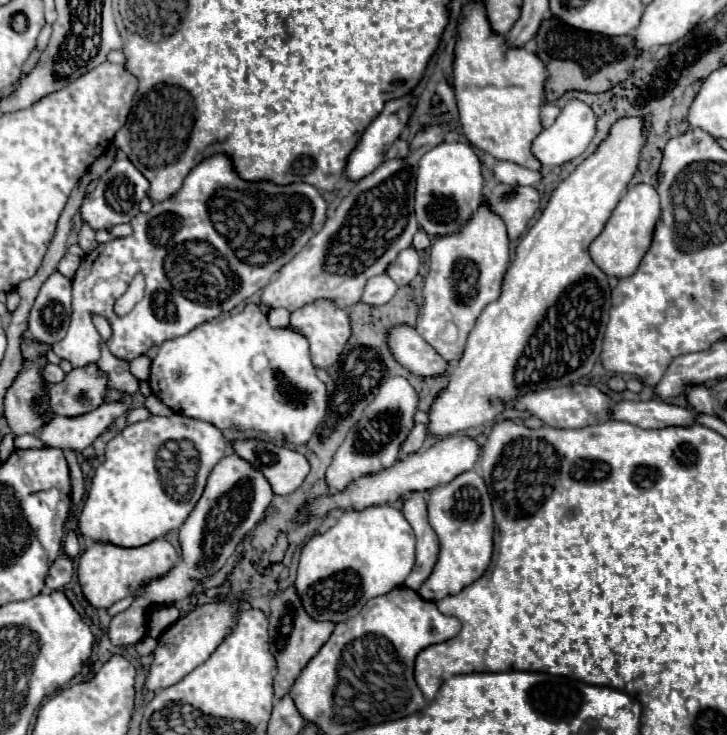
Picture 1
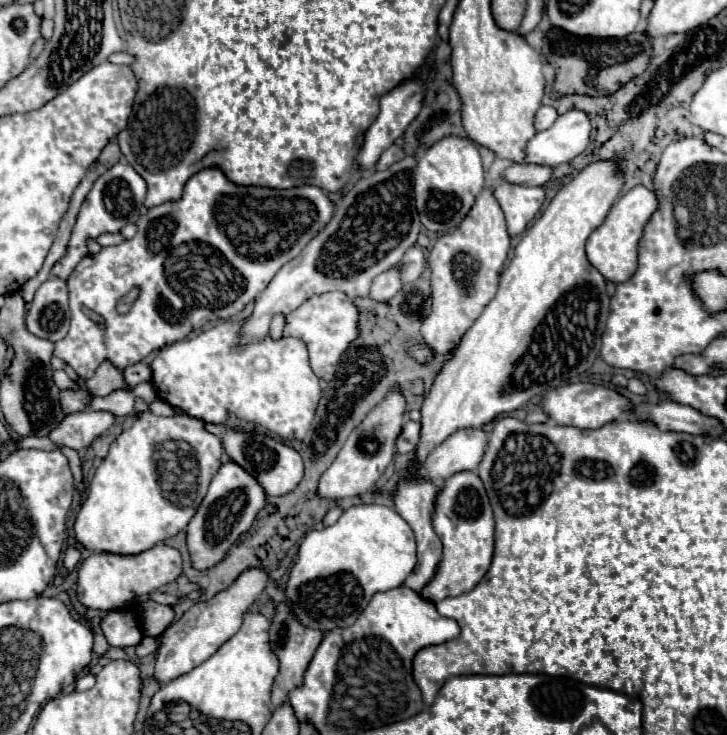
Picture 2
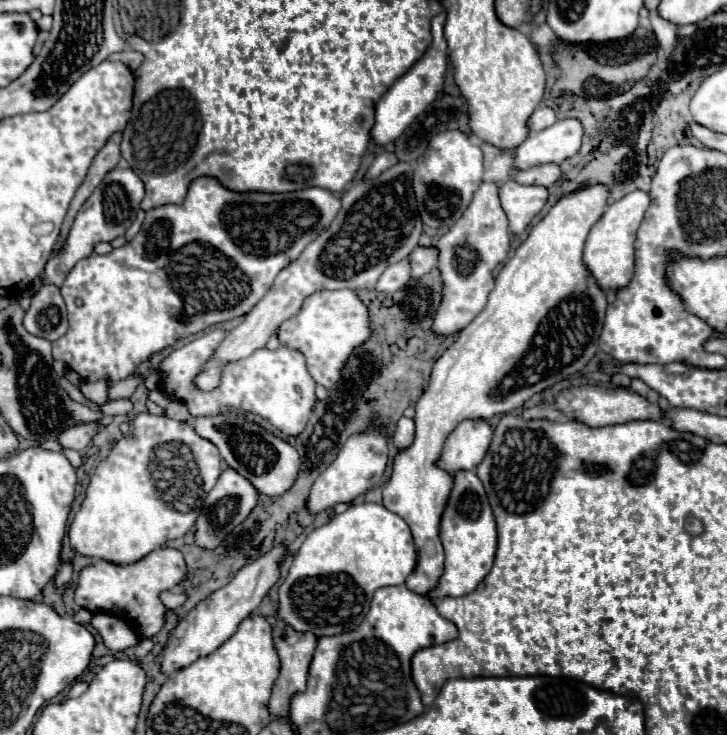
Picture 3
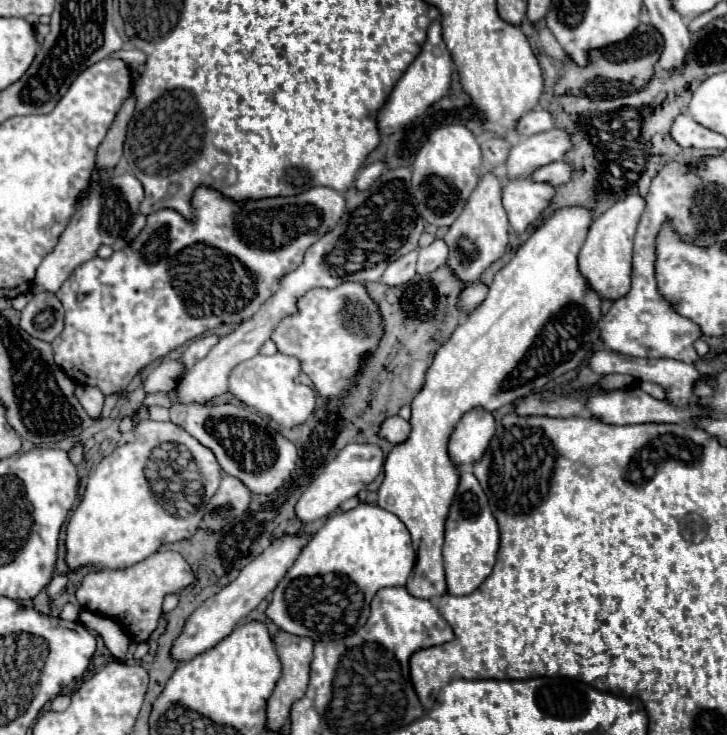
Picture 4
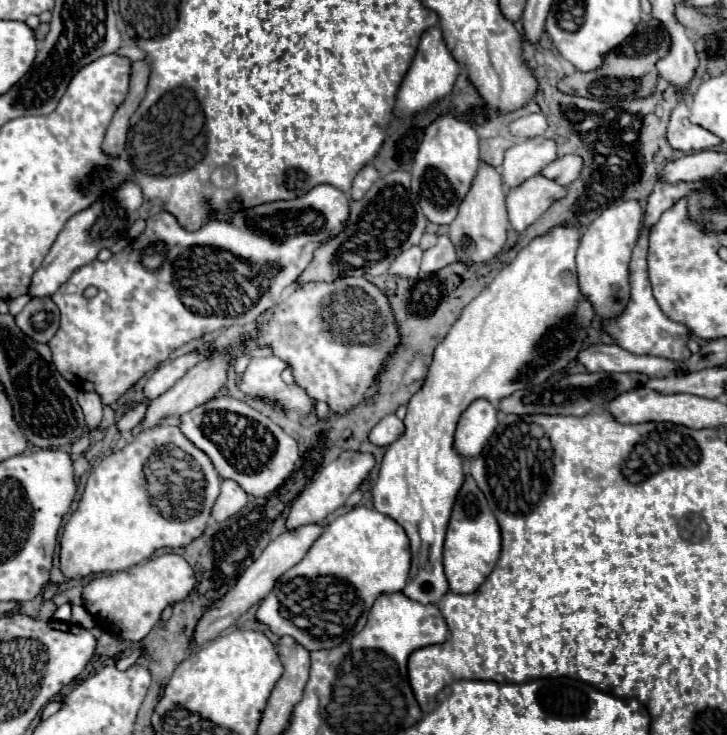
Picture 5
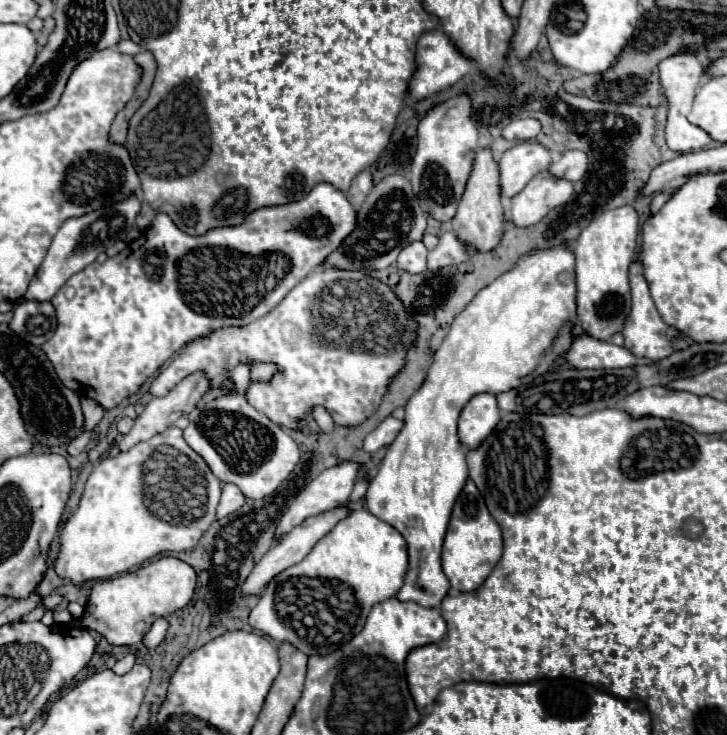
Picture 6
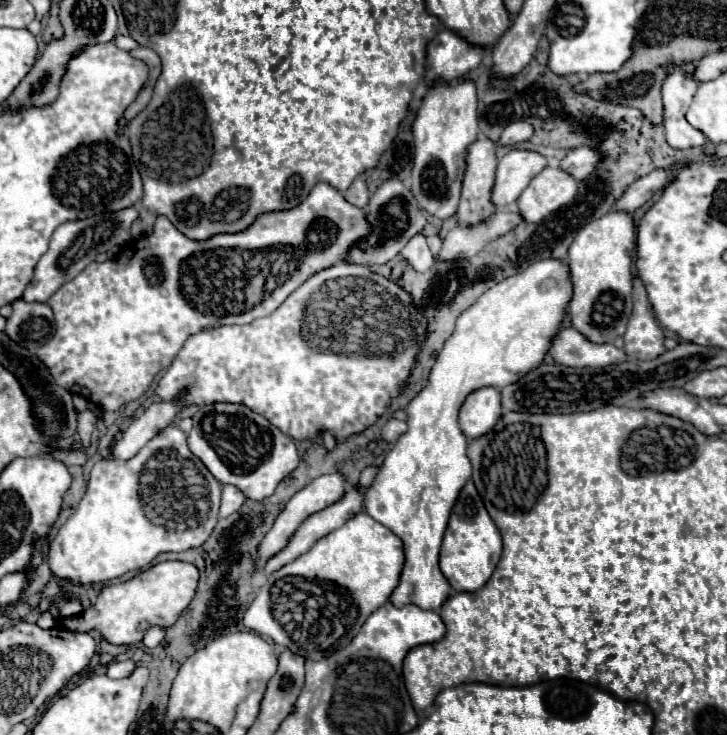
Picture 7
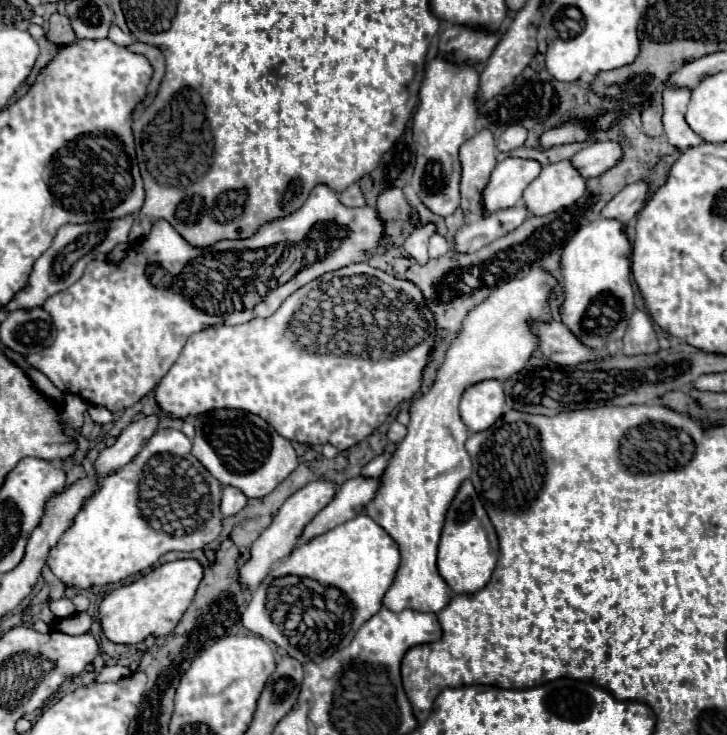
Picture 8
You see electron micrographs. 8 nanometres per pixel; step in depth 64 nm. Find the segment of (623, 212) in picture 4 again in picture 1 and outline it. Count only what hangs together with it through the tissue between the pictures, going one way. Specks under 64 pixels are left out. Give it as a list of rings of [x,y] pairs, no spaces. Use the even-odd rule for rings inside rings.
[[[650,184],[630,186],[628,192],[618,202],[618,206],[614,208],[602,234],[590,246],[590,256],[596,262],[596,266],[602,268],[608,276],[616,276],[616,278],[632,276],[632,272],[636,272],[638,264],[642,262],[644,254],[652,244],[658,216],[660,216],[660,198],[656,188]]]

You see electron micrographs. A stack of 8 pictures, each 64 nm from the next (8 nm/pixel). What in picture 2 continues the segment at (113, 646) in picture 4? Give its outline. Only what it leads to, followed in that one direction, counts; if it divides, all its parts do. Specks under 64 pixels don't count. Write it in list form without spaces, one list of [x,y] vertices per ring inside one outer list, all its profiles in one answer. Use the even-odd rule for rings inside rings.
[[[116,610],[102,620],[102,632],[110,646],[136,646],[142,640],[142,628],[134,610]]]

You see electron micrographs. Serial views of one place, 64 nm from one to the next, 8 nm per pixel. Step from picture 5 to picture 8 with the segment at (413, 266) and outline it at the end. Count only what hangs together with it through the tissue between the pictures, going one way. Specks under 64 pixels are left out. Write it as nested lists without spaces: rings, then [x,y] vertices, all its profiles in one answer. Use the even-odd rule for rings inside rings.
[[[420,224],[420,226],[416,228],[416,232],[412,232],[412,236],[404,242],[404,250],[406,250],[420,266],[428,264],[428,260],[430,260],[430,256],[428,256],[428,238],[432,236],[432,232],[434,232],[434,226],[432,226],[432,224],[428,224],[428,226]]]

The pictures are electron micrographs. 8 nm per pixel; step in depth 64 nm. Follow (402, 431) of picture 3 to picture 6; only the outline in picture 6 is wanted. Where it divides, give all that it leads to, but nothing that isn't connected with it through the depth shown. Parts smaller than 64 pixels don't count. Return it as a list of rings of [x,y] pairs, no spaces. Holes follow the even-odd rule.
[[[388,416],[376,430],[372,430],[366,440],[364,440],[364,448],[366,452],[374,452],[382,446],[390,446],[394,442],[394,438],[398,436],[398,432],[402,430],[402,422],[396,420],[394,416]]]

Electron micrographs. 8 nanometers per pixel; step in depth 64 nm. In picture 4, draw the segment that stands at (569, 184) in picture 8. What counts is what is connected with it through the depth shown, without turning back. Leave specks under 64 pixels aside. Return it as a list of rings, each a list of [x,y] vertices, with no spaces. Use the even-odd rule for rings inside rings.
[[[528,178],[508,180],[502,188],[502,204],[514,232],[522,234],[544,212],[554,196],[554,188]]]

